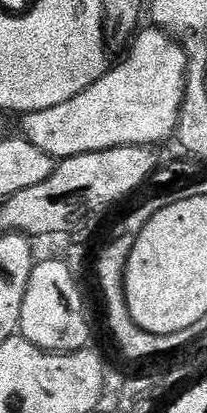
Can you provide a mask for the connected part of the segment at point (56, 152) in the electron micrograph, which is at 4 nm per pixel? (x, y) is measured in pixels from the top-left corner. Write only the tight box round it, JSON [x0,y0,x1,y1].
[20,28,188,159]

